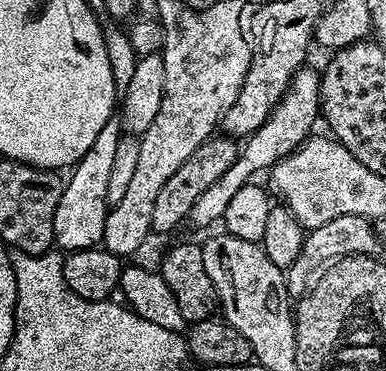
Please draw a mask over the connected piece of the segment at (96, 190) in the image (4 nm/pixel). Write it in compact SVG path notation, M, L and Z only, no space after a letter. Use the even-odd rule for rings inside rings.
M115 119L106 122L94 146L67 173L62 198L58 198L58 210L54 210L54 244L57 249L76 252L80 248L94 248L103 241L104 227L110 207L107 202L107 186L114 154L122 137L122 128Z

